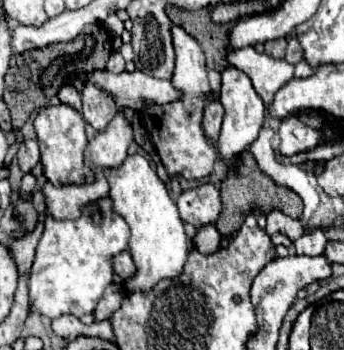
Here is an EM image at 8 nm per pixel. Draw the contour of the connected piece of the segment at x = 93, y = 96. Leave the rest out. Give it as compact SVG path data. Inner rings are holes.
M85 87L81 91L81 99L83 99L81 113L83 113L85 121L91 123L95 127L95 131L103 131L117 113L117 105L113 103L113 97L105 95L105 91L101 91L101 89Z

